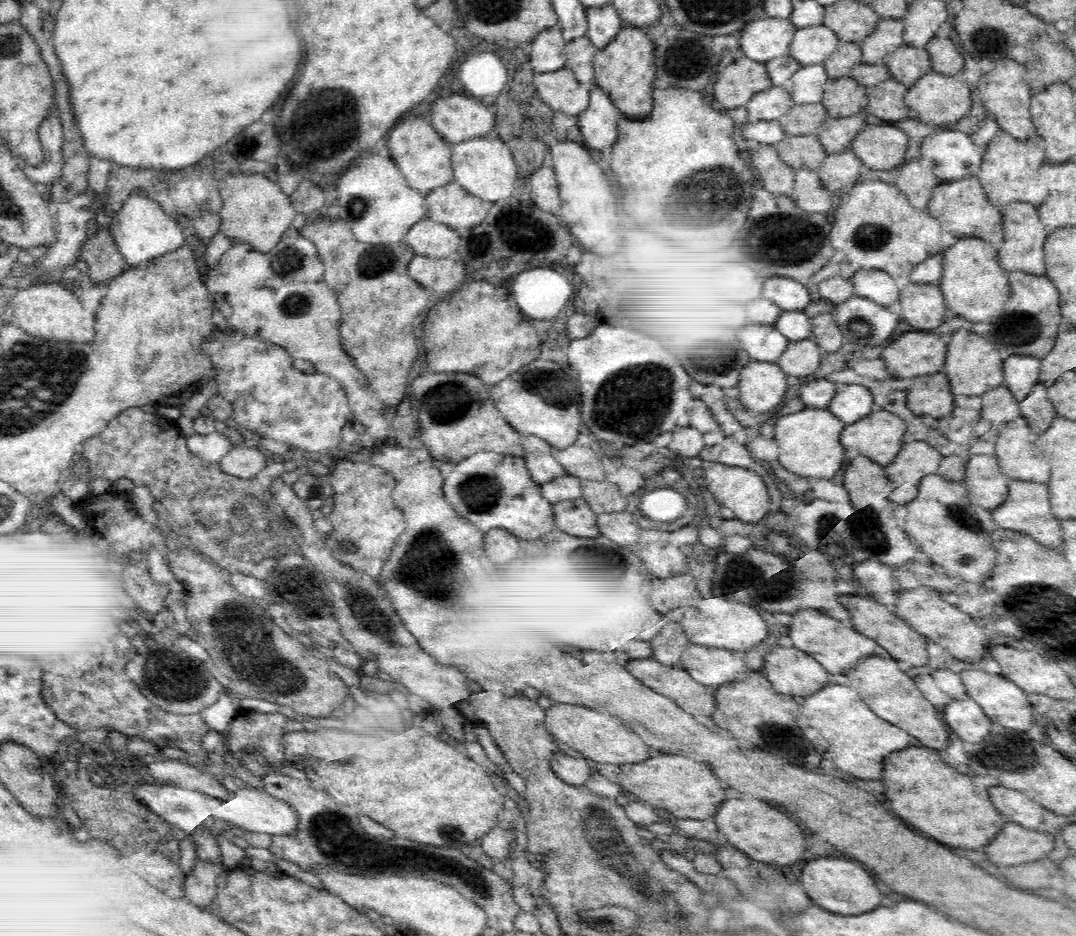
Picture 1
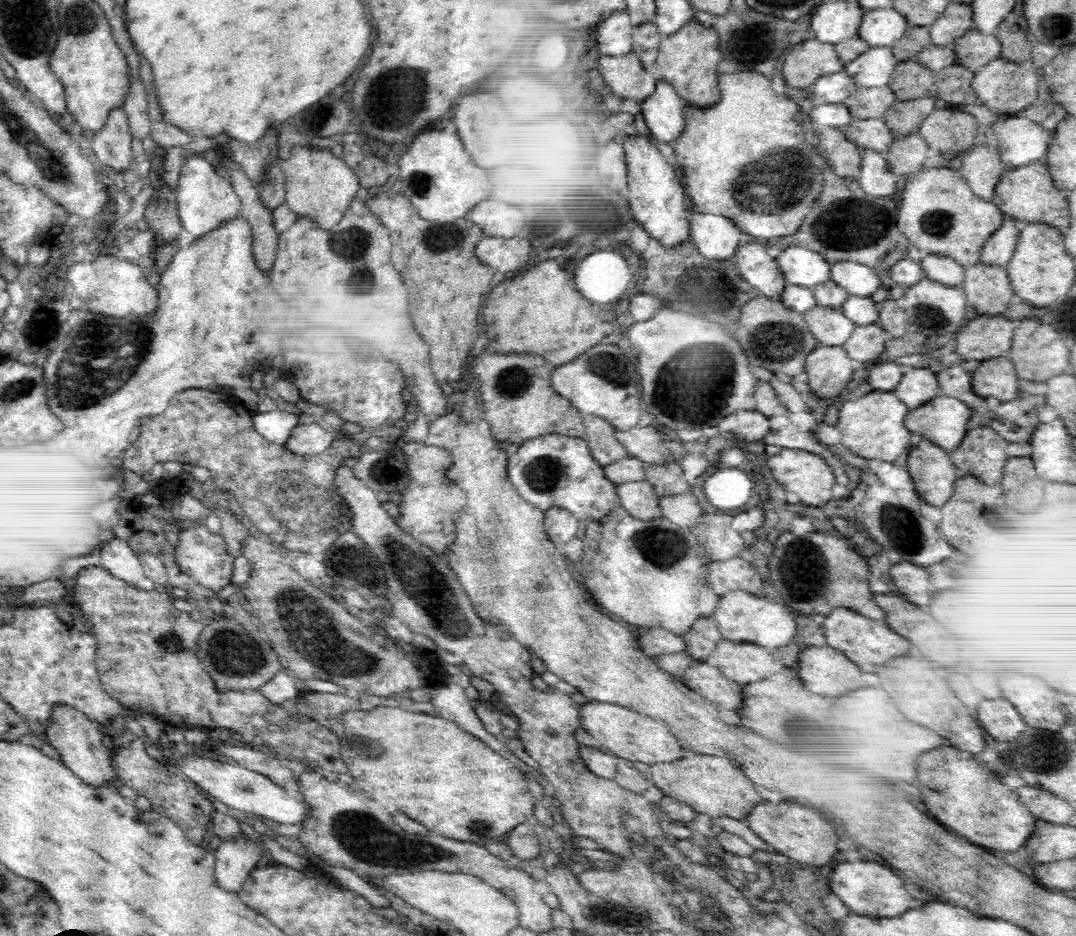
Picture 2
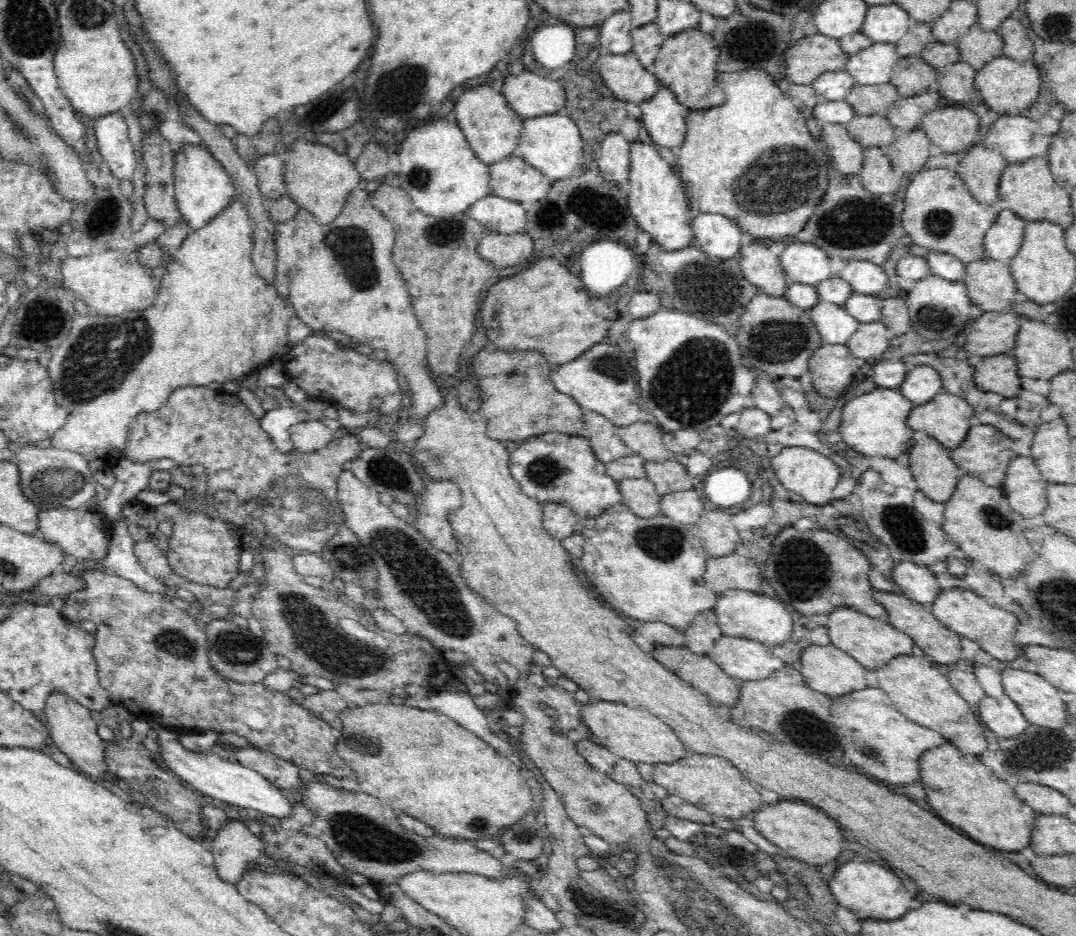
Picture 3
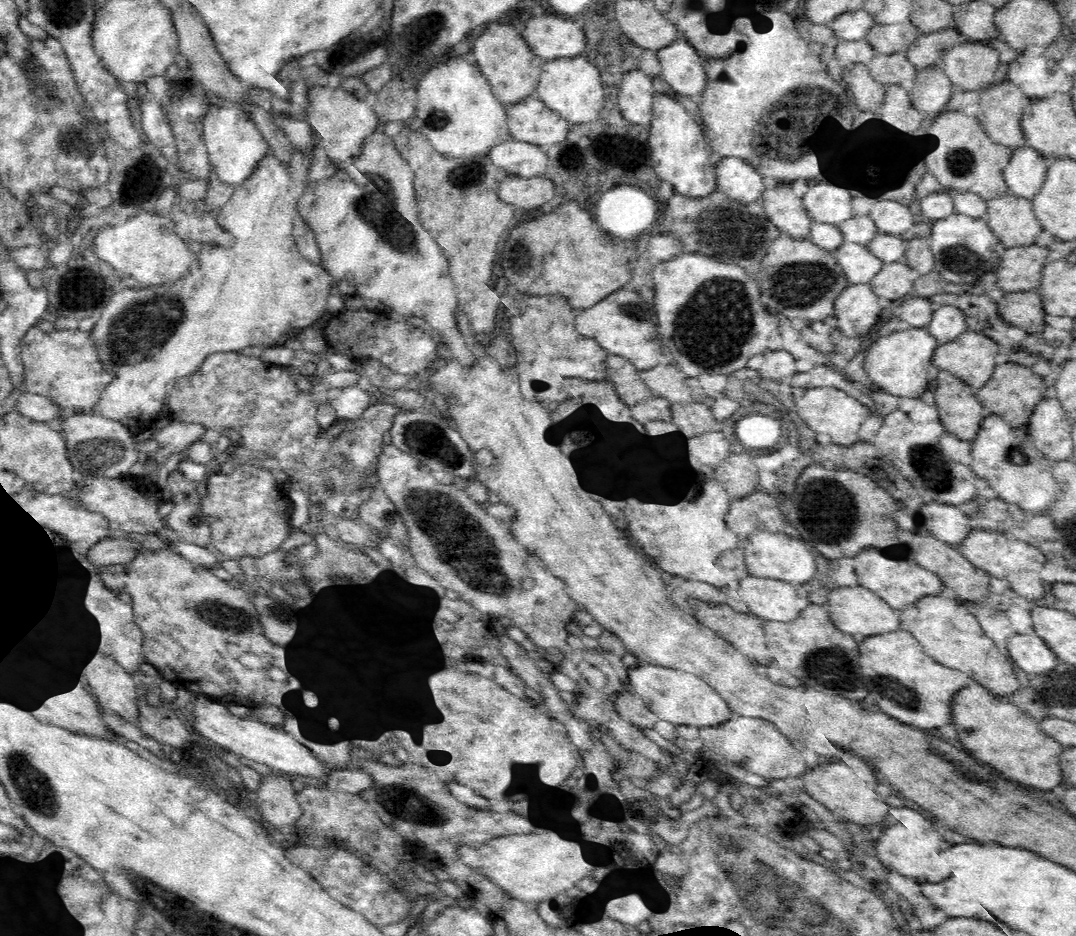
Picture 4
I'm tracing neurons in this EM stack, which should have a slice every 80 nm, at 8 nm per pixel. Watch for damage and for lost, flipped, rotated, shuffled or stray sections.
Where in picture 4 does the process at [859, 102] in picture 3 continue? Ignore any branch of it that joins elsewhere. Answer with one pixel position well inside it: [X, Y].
[886, 39]

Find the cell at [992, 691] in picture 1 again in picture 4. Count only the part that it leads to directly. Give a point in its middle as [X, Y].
[1069, 636]

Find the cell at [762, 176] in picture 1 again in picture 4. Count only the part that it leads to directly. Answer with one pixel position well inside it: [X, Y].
[868, 94]

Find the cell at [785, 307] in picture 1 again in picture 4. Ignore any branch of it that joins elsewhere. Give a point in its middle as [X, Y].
[890, 217]

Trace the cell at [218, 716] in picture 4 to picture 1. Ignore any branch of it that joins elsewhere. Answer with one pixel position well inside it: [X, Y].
[249, 807]

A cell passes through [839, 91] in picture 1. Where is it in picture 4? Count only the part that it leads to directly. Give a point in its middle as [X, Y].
[929, 14]

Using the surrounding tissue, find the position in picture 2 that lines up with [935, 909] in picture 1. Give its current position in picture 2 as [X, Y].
[965, 911]

